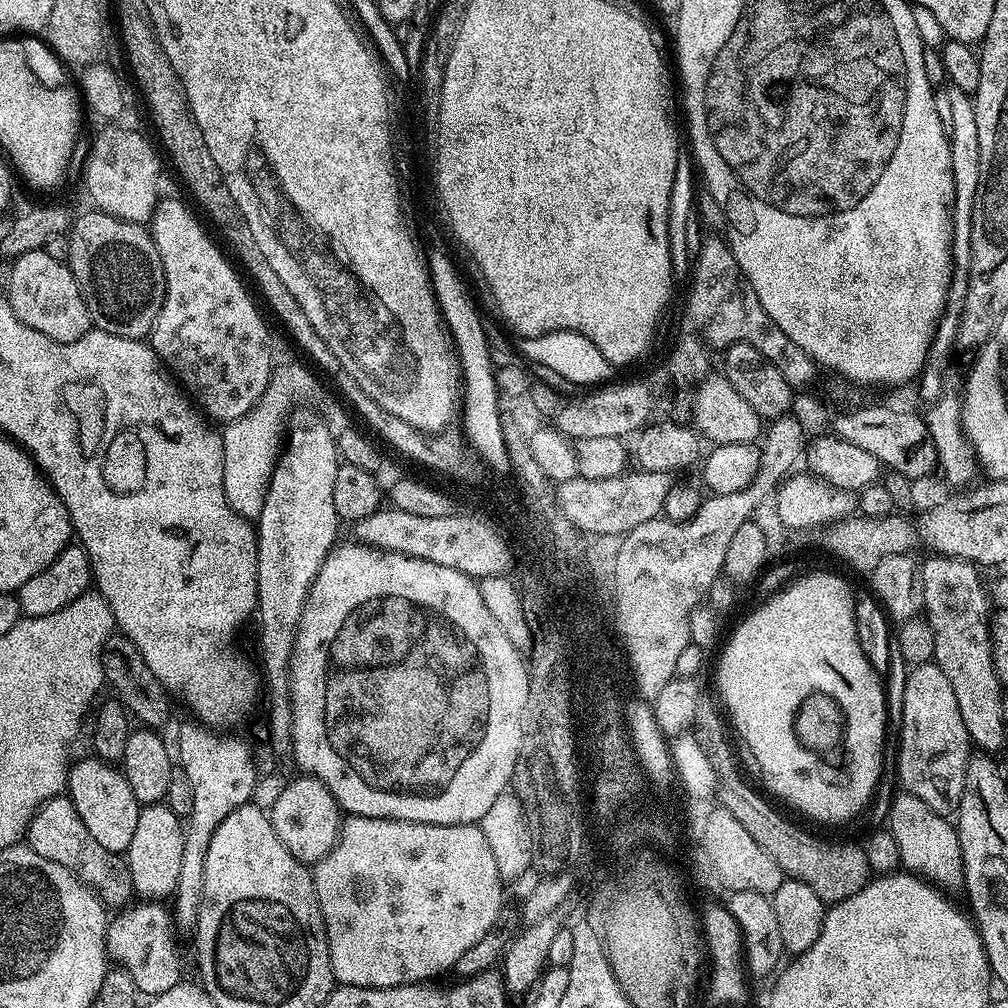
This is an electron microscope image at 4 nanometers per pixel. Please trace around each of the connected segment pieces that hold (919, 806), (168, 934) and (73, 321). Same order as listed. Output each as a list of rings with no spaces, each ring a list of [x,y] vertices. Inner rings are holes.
[[[901,791],[899,795],[892,800],[886,828],[898,842],[901,865],[911,875],[928,881],[937,889],[959,889],[964,882],[964,863],[955,823],[949,817],[940,816],[934,810],[930,810],[930,806],[922,802],[922,798],[914,798],[905,791]]]
[[[140,902],[137,908],[133,906],[125,907],[115,917],[109,919],[108,928],[104,931],[104,950],[107,959],[113,965],[119,966],[121,969],[131,973],[132,980],[136,984],[137,989],[141,993],[145,992],[145,997],[151,998],[162,994],[166,990],[170,990],[172,986],[182,980],[180,974],[180,956],[176,953],[176,936],[174,931],[174,920],[168,912],[163,908],[164,904],[160,902]]]
[[[41,250],[24,252],[15,257],[11,264],[12,273],[8,276],[6,295],[21,322],[38,330],[38,334],[46,334],[46,338],[63,344],[72,344],[89,332],[92,319],[84,295],[65,261],[50,258],[50,254]]]

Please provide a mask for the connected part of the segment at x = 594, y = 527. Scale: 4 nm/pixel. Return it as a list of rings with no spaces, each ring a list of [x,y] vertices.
[[[625,470],[618,476],[591,480],[577,475],[575,480],[567,480],[556,489],[557,504],[570,522],[582,531],[599,534],[625,535],[642,522],[657,519],[663,513],[666,494],[674,483],[666,472],[646,472]]]

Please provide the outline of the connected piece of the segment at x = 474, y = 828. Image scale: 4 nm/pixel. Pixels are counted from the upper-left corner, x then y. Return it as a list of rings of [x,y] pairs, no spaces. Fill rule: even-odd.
[[[349,815],[341,823],[340,834],[333,846],[314,866],[312,881],[316,887],[316,897],[322,910],[324,929],[328,935],[328,953],[332,963],[332,974],[337,985],[349,984],[363,988],[389,988],[399,984],[419,984],[431,981],[439,972],[451,969],[462,954],[466,954],[480,938],[494,927],[500,911],[505,907],[505,881],[498,874],[498,865],[494,862],[494,853],[486,843],[486,834],[482,834],[479,823],[475,824],[423,824],[409,820],[383,820]]]

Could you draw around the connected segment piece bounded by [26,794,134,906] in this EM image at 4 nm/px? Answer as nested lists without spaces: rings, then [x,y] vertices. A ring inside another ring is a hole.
[[[61,794],[47,800],[36,811],[36,816],[28,824],[26,840],[34,851],[42,854],[42,858],[50,858],[50,862],[58,862],[58,866],[76,873],[76,877],[88,885],[105,905],[124,906],[131,901],[128,899],[133,898],[131,872],[125,857],[106,850],[106,846],[94,840],[90,830],[86,830],[86,822],[78,818],[78,810],[74,810],[74,802],[67,795]]]

